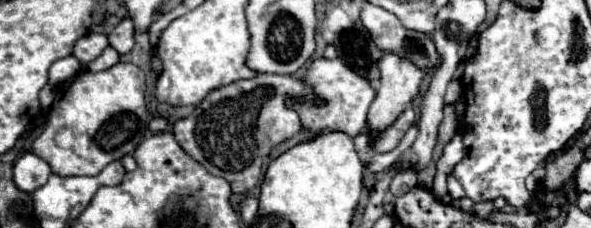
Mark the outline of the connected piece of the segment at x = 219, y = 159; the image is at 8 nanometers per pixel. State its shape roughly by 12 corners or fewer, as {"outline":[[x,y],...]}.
{"outline":[[258,73],[174,121],[180,147],[258,185],[272,147],[304,129],[288,101],[326,101],[302,79]]}

